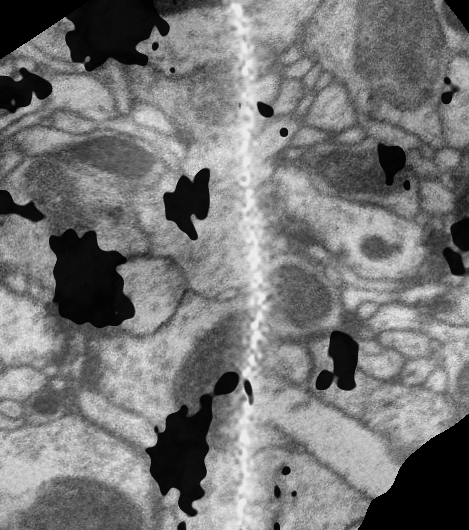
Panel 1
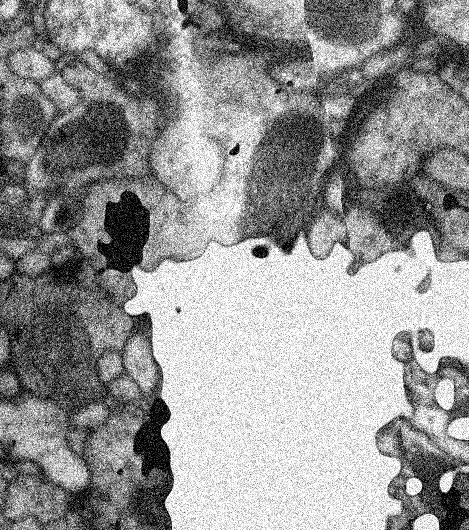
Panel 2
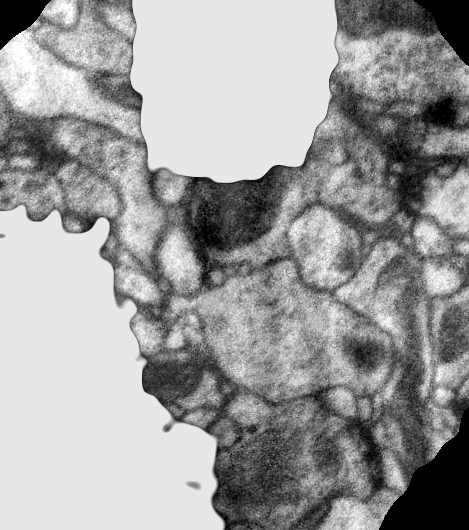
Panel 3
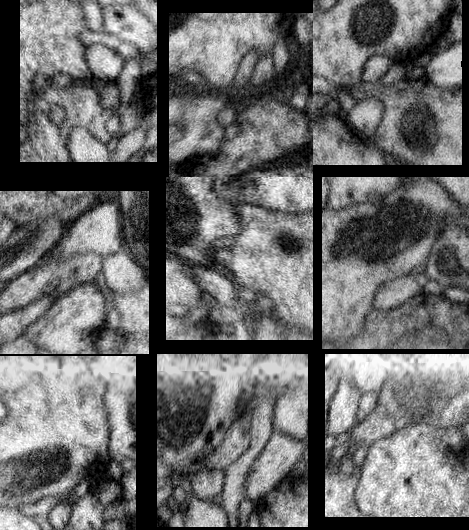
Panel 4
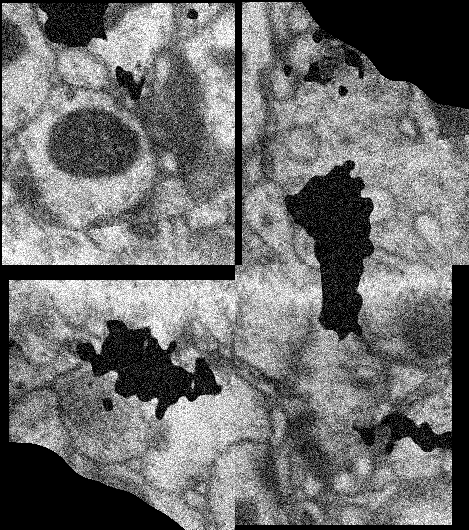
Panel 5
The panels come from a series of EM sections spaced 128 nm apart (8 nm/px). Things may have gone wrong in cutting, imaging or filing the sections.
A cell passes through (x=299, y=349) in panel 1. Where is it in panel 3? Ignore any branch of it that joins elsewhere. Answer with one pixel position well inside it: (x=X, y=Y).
(x=170, y=181)

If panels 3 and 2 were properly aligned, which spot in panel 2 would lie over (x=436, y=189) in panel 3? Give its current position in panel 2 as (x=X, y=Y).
(x=126, y=29)

